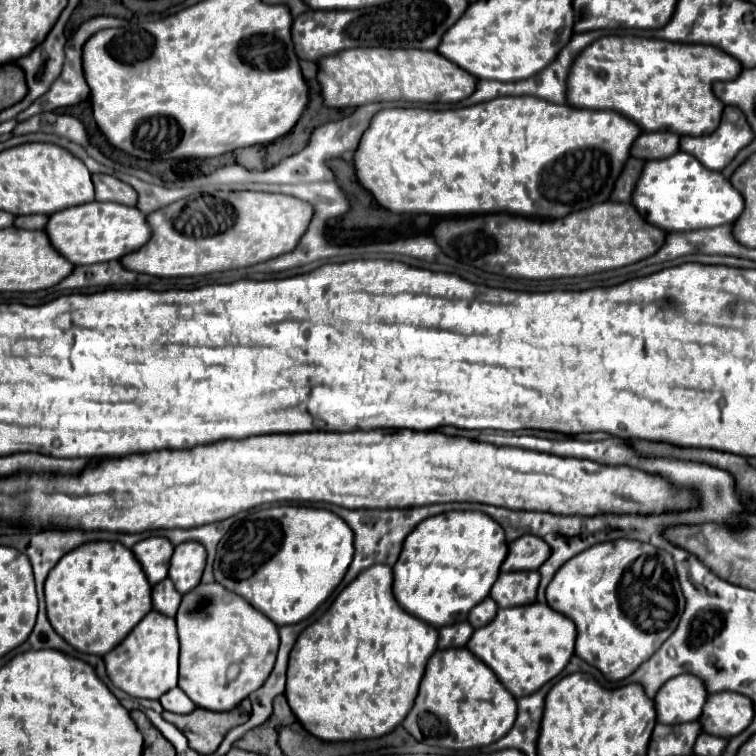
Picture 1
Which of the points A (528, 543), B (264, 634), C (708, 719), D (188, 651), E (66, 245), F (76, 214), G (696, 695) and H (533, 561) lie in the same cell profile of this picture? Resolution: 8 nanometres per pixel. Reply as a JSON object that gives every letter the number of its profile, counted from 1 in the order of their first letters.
{"A":1,"B":2,"C":3,"D":2,"E":4,"F":4,"G":5,"H":1}

